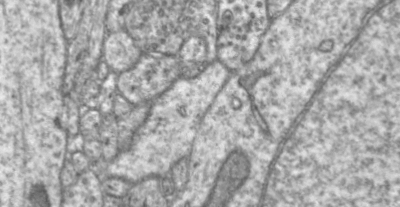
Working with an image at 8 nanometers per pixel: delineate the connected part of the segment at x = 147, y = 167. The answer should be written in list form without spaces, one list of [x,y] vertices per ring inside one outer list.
[[[215,60],[206,64],[205,69],[194,78],[180,76],[176,79],[165,92],[151,101],[149,114],[145,122],[134,133],[129,148],[120,151],[112,161],[104,163],[101,169],[101,175],[103,177],[122,178],[133,184],[137,184],[151,176],[158,178],[169,176],[172,167],[179,160],[189,157],[202,118],[214,102],[219,91],[227,82],[231,73],[232,71],[222,62]]]

